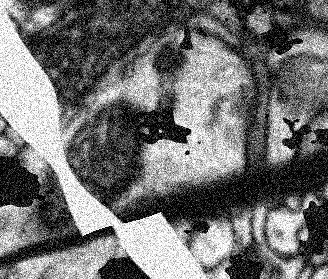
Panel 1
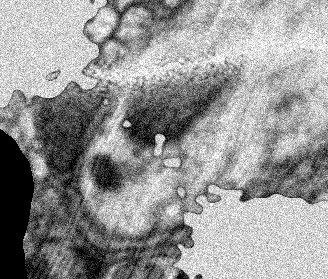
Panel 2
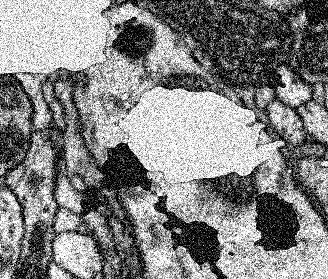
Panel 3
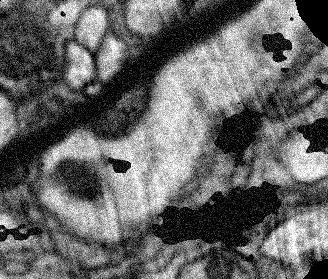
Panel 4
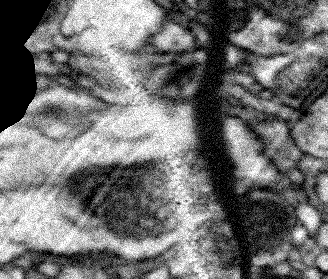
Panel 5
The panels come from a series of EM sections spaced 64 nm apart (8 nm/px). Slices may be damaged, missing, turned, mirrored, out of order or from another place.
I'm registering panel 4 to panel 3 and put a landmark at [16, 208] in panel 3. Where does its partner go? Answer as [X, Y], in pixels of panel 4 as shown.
[280, 230]

